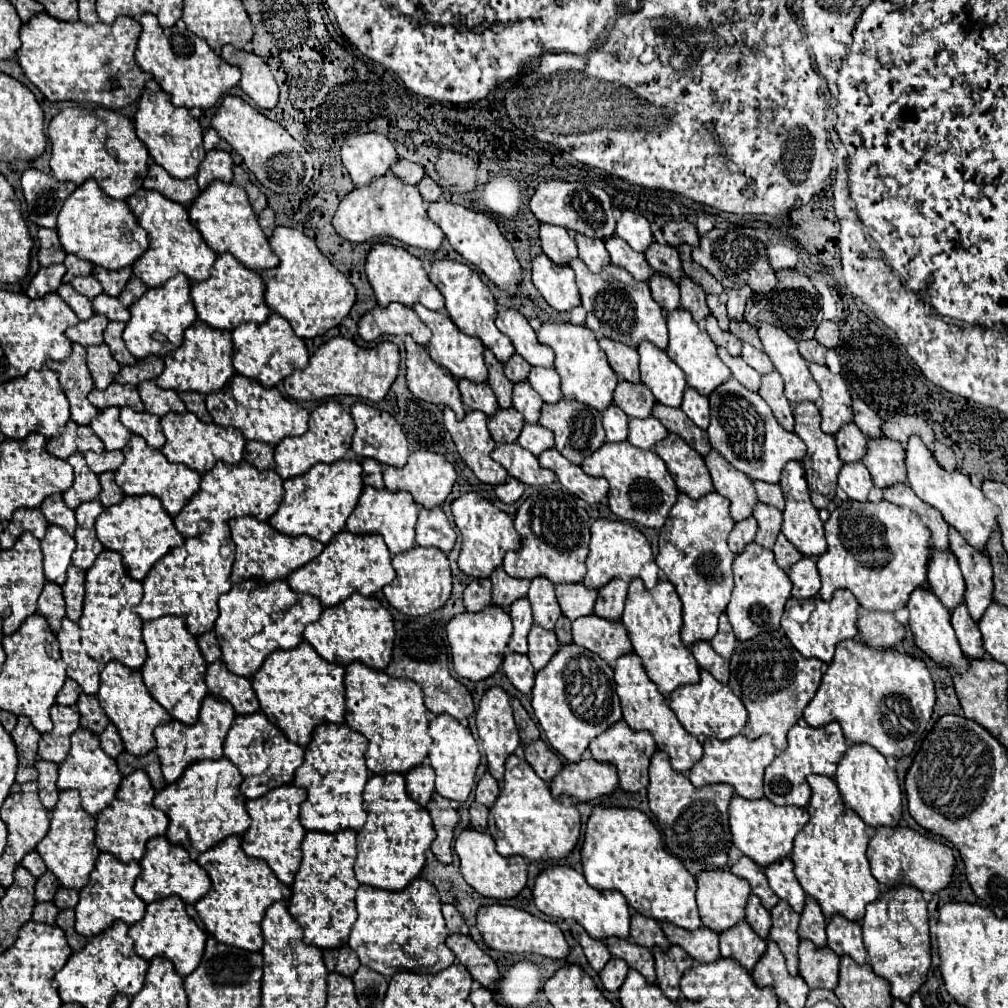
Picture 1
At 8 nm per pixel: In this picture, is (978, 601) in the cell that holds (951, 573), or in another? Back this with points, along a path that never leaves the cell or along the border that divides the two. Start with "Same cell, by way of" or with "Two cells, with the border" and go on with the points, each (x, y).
Two cells, with the border (949, 549), (957, 557), (958, 565), (963, 573), (966, 586), (964, 602)

